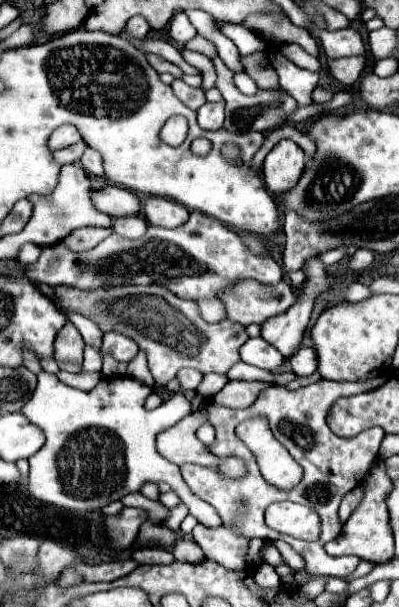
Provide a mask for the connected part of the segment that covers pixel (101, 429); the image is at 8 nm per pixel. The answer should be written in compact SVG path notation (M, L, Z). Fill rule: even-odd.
M41 372L39 384L33 392L33 398L23 406L23 414L29 418L31 424L37 424L45 432L45 444L43 448L29 458L29 494L51 506L59 506L63 510L71 512L95 512L103 506L121 500L123 496L131 492L139 492L139 488L145 482L167 482L173 492L181 498L183 504L187 504L189 514L193 514L203 526L219 526L221 518L205 500L191 494L189 486L183 482L179 466L165 460L157 448L155 448L155 436L173 424L177 424L181 418L185 418L191 412L191 404L185 396L175 394L175 398L169 398L155 410L145 410L145 398L151 394L151 388L131 376L115 376L115 378L103 378L93 390L83 392L77 388L71 388L63 384L55 374Z

